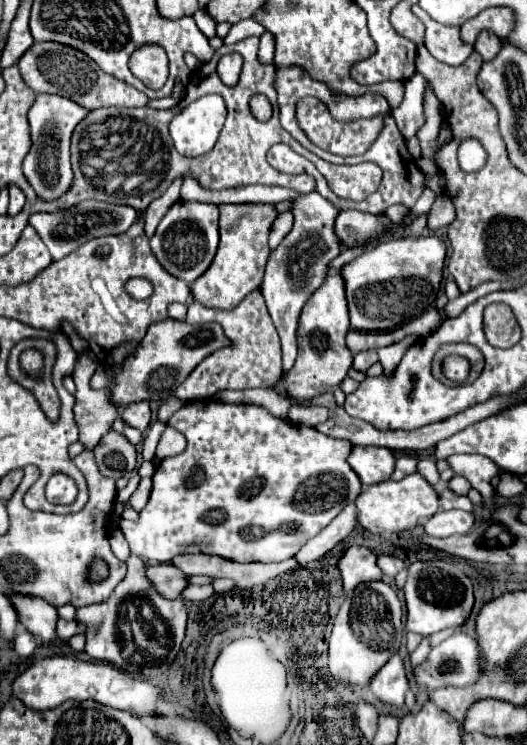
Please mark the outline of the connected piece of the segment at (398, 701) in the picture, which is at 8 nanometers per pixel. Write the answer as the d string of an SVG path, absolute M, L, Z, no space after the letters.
M393 655L383 665L383 669L373 677L371 691L383 705L389 705L389 707L405 705L405 693L409 691L409 683L407 683L405 667L399 655Z

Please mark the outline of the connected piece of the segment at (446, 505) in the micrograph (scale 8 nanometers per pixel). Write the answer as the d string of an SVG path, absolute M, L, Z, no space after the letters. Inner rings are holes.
M441 489L439 497L441 497L441 507L443 509L465 509L465 511L473 511L473 503L471 503L471 499L467 495L459 497L459 495L453 495L449 489Z

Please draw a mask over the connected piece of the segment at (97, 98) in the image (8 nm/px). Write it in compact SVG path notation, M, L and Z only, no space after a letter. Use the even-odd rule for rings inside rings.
M33 43L31 49L19 59L17 67L23 81L35 93L55 93L79 103L89 111L99 107L145 107L149 103L145 93L103 73L85 53L61 43Z

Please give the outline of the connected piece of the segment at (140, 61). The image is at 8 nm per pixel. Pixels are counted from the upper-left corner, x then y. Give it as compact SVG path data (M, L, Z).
M143 45L130 57L130 71L151 89L161 89L167 81L167 53L157 45Z

